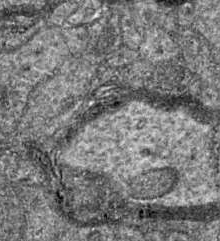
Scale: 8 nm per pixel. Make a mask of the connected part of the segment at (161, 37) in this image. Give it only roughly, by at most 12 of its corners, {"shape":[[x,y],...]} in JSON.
{"shape":[[158,25],[142,31],[140,59],[153,65],[180,58],[175,37]]}

